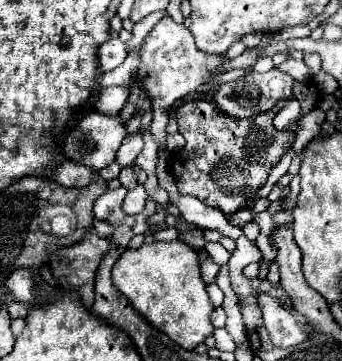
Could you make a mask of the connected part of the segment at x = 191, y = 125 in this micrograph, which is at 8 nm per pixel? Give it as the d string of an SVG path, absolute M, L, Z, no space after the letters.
M189 100L175 110L179 132L185 136L185 146L171 156L171 170L181 194L199 198L207 206L219 208L223 214L233 214L239 206L257 194L267 182L271 168L291 148L295 132L277 130L273 126L275 110L267 110L251 118L231 118L223 114L211 100Z

